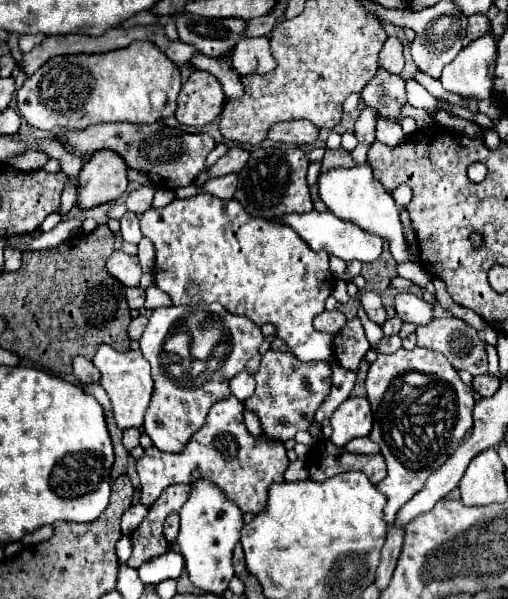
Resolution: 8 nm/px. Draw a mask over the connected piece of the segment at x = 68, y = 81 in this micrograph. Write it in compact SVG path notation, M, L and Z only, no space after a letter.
M133 42L123 50L111 50L103 54L71 54L55 56L45 62L35 74L31 74L17 92L17 106L21 116L35 128L59 132L59 130L83 130L103 122L157 122L167 118L177 108L177 96L181 90L181 74L175 64L151 42Z

